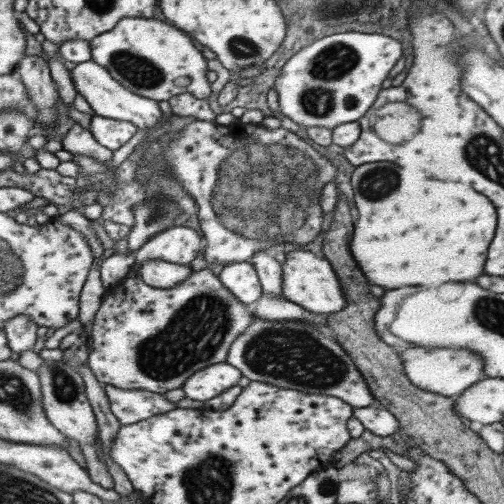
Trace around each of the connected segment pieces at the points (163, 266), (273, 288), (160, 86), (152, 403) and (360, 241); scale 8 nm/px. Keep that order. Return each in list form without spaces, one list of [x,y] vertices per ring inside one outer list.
[[[160,259],[146,260],[136,264],[143,281],[157,289],[172,288],[190,276],[189,265],[174,264]]]
[[[266,249],[258,250],[252,254],[252,258],[248,262],[256,267],[263,294],[272,294],[272,296],[283,298],[284,273],[282,273],[282,265],[274,259],[273,253]]]
[[[122,18],[113,30],[90,41],[91,60],[110,71],[116,81],[138,96],[159,102],[188,92],[204,100],[211,93],[206,75],[209,69],[202,48],[192,40],[186,32],[160,20]]]
[[[104,385],[110,410],[124,426],[135,424],[147,418],[166,414],[176,408],[164,395],[144,390],[121,390],[111,385]]]
[[[370,162],[356,167],[350,183],[360,214],[350,251],[368,282],[383,287],[384,294],[388,290],[408,290],[412,286],[424,286],[426,290],[448,284],[454,288],[452,283],[474,280],[482,274],[488,244],[496,230],[496,208],[484,194],[478,194],[470,182],[428,178],[428,172],[416,168],[409,168],[408,172],[394,162]]]

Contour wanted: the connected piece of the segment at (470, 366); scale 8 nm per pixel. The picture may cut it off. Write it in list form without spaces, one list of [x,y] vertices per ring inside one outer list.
[[[432,348],[401,349],[403,366],[406,375],[412,384],[420,390],[434,392],[444,397],[460,397],[472,385],[485,380],[485,360],[480,353],[474,353],[470,349]]]

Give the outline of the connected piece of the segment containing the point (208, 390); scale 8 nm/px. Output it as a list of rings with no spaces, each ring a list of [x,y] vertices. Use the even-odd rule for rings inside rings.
[[[224,362],[208,366],[196,372],[194,376],[190,376],[184,382],[184,386],[181,388],[186,397],[206,402],[229,390],[232,386],[237,386],[240,378],[242,376],[237,368]]]

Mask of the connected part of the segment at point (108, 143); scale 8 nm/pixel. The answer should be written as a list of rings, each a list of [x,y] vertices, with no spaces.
[[[94,114],[90,120],[90,132],[102,146],[110,150],[118,150],[124,146],[137,131],[131,122],[114,120]]]

